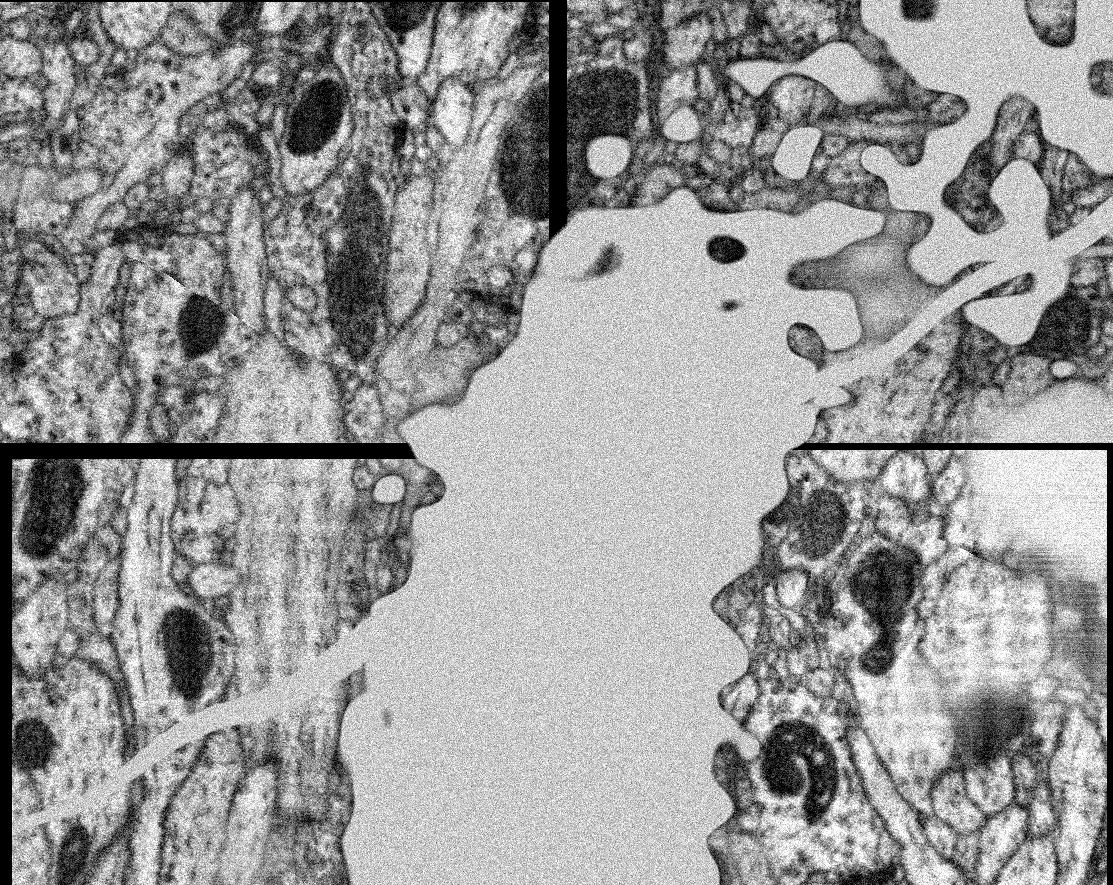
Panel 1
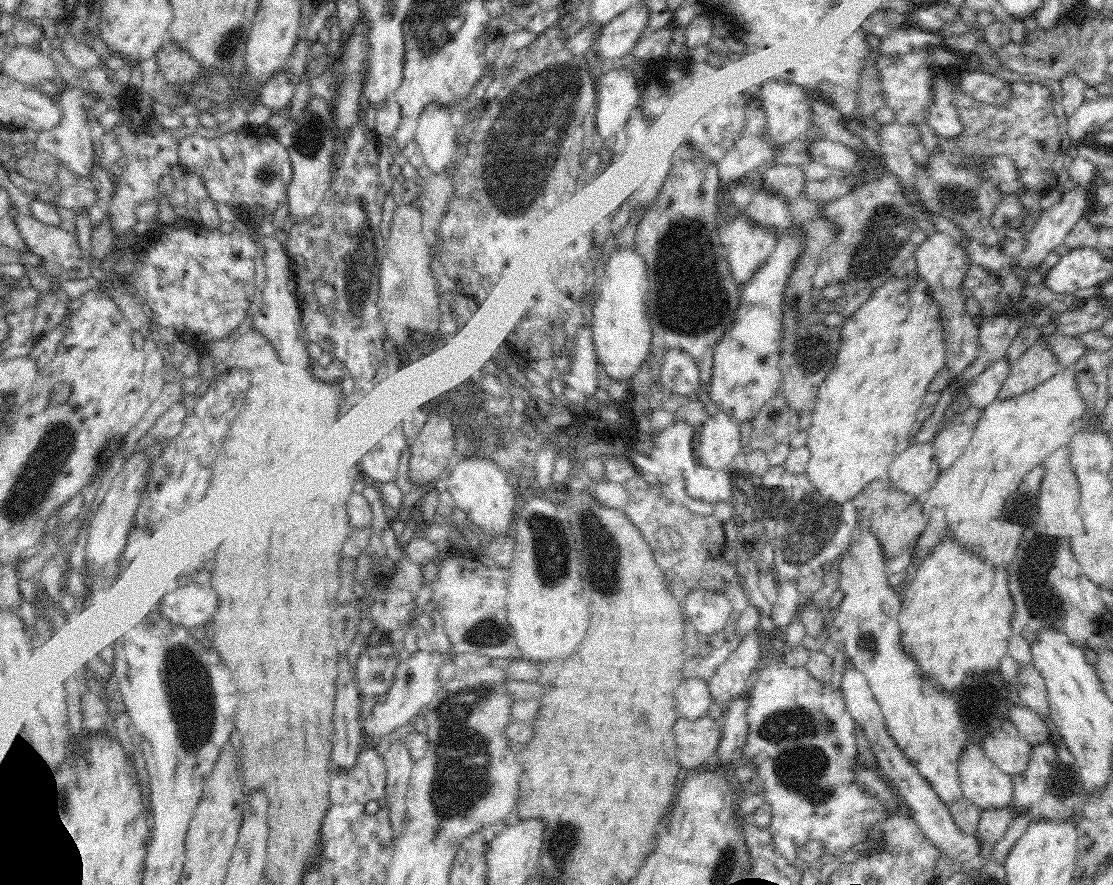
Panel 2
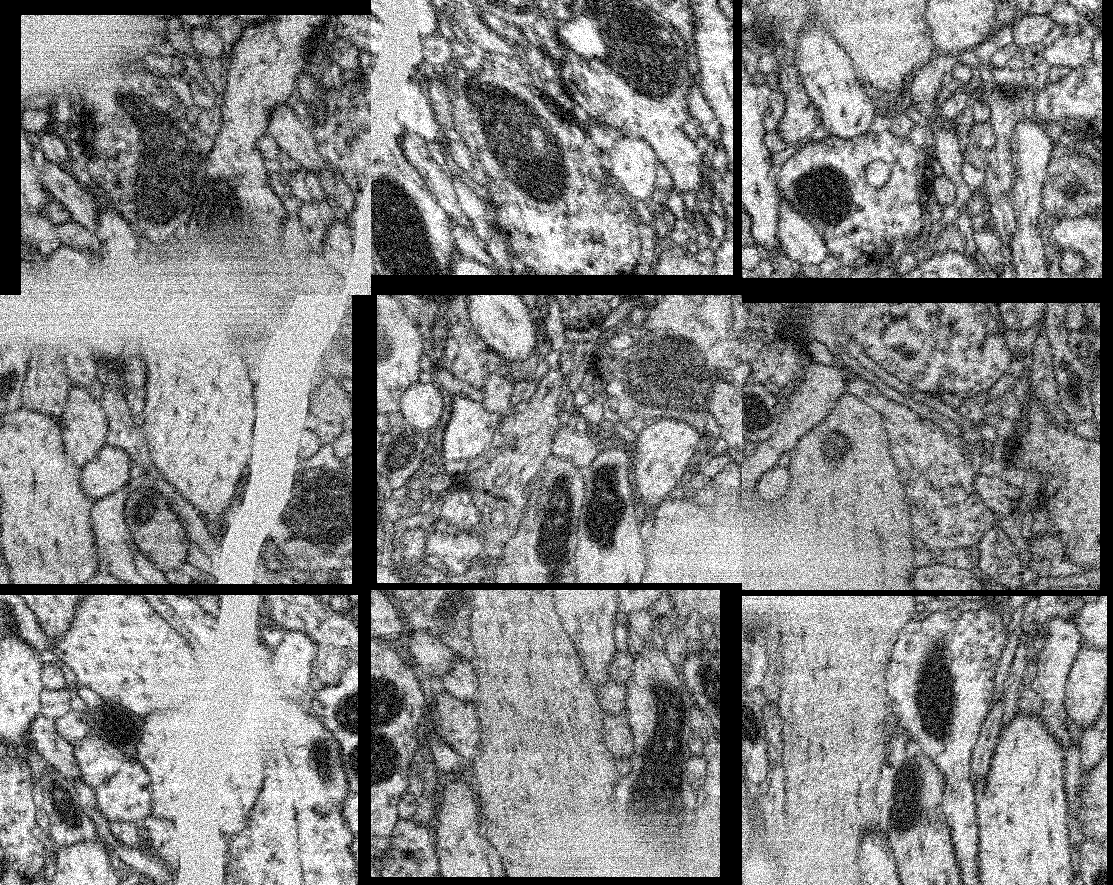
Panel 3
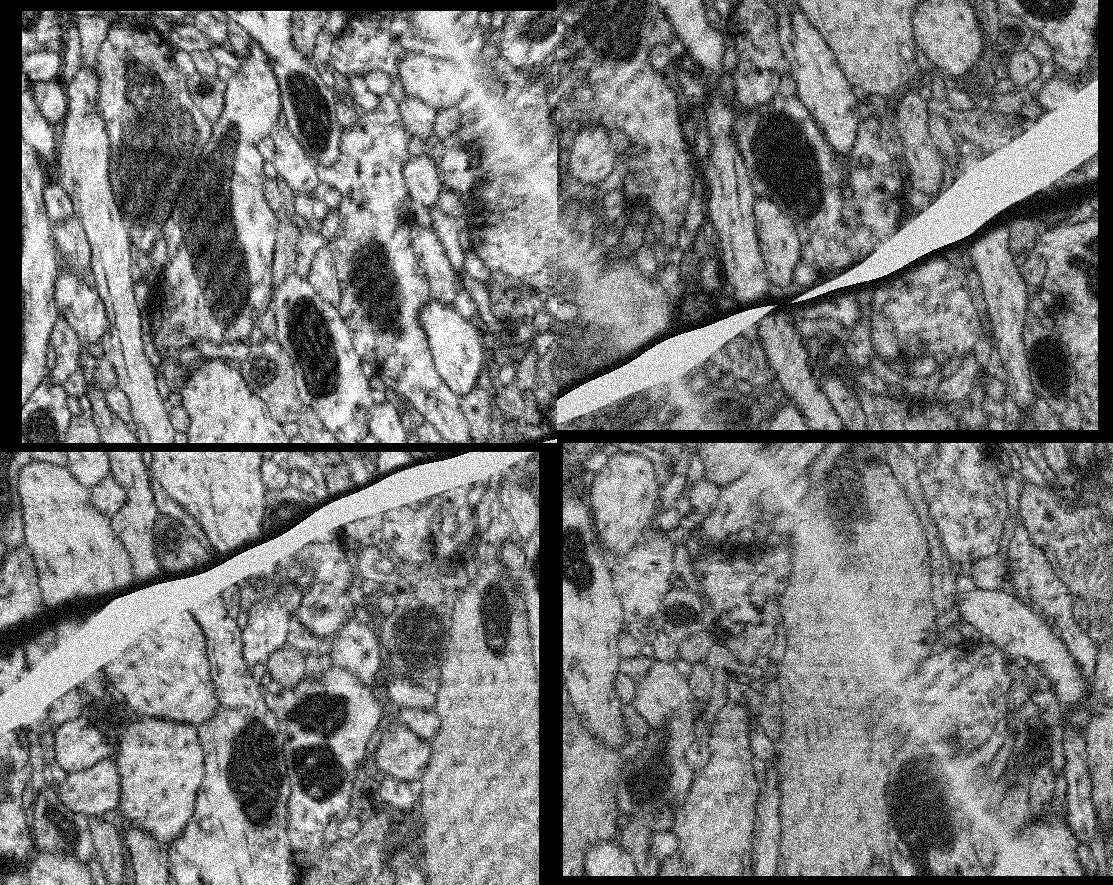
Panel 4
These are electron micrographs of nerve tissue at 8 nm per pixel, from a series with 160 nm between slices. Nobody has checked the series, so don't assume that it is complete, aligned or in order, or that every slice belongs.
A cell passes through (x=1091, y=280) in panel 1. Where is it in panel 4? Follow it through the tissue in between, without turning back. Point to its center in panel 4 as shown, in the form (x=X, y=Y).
(x=84, y=312)

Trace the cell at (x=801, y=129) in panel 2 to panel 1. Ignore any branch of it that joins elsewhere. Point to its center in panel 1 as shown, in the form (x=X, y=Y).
(x=794, y=94)

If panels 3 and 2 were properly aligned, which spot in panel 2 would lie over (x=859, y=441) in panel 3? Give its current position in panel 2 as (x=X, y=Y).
(x=275, y=413)

